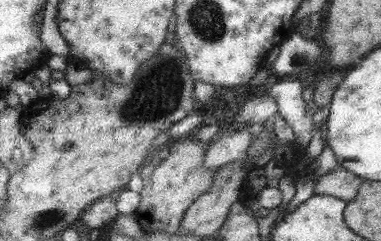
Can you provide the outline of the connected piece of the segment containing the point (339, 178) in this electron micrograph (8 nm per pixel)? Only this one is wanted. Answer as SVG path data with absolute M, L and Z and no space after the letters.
M337 165L335 169L315 180L313 195L337 196L339 200L353 200L359 188L359 178Z

